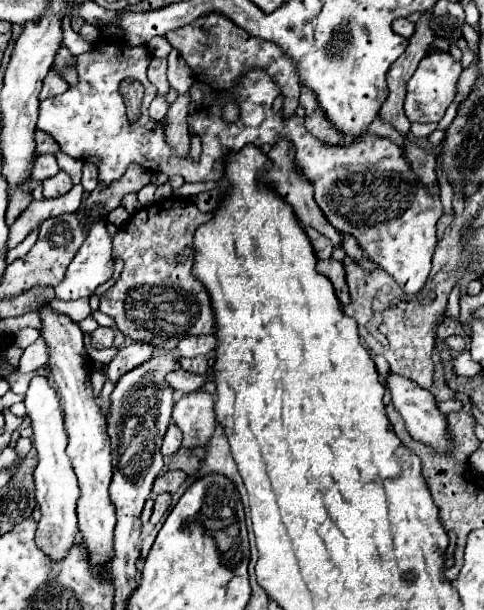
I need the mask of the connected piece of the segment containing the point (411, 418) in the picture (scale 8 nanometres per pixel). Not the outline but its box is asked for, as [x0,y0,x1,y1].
[385,372,451,454]

